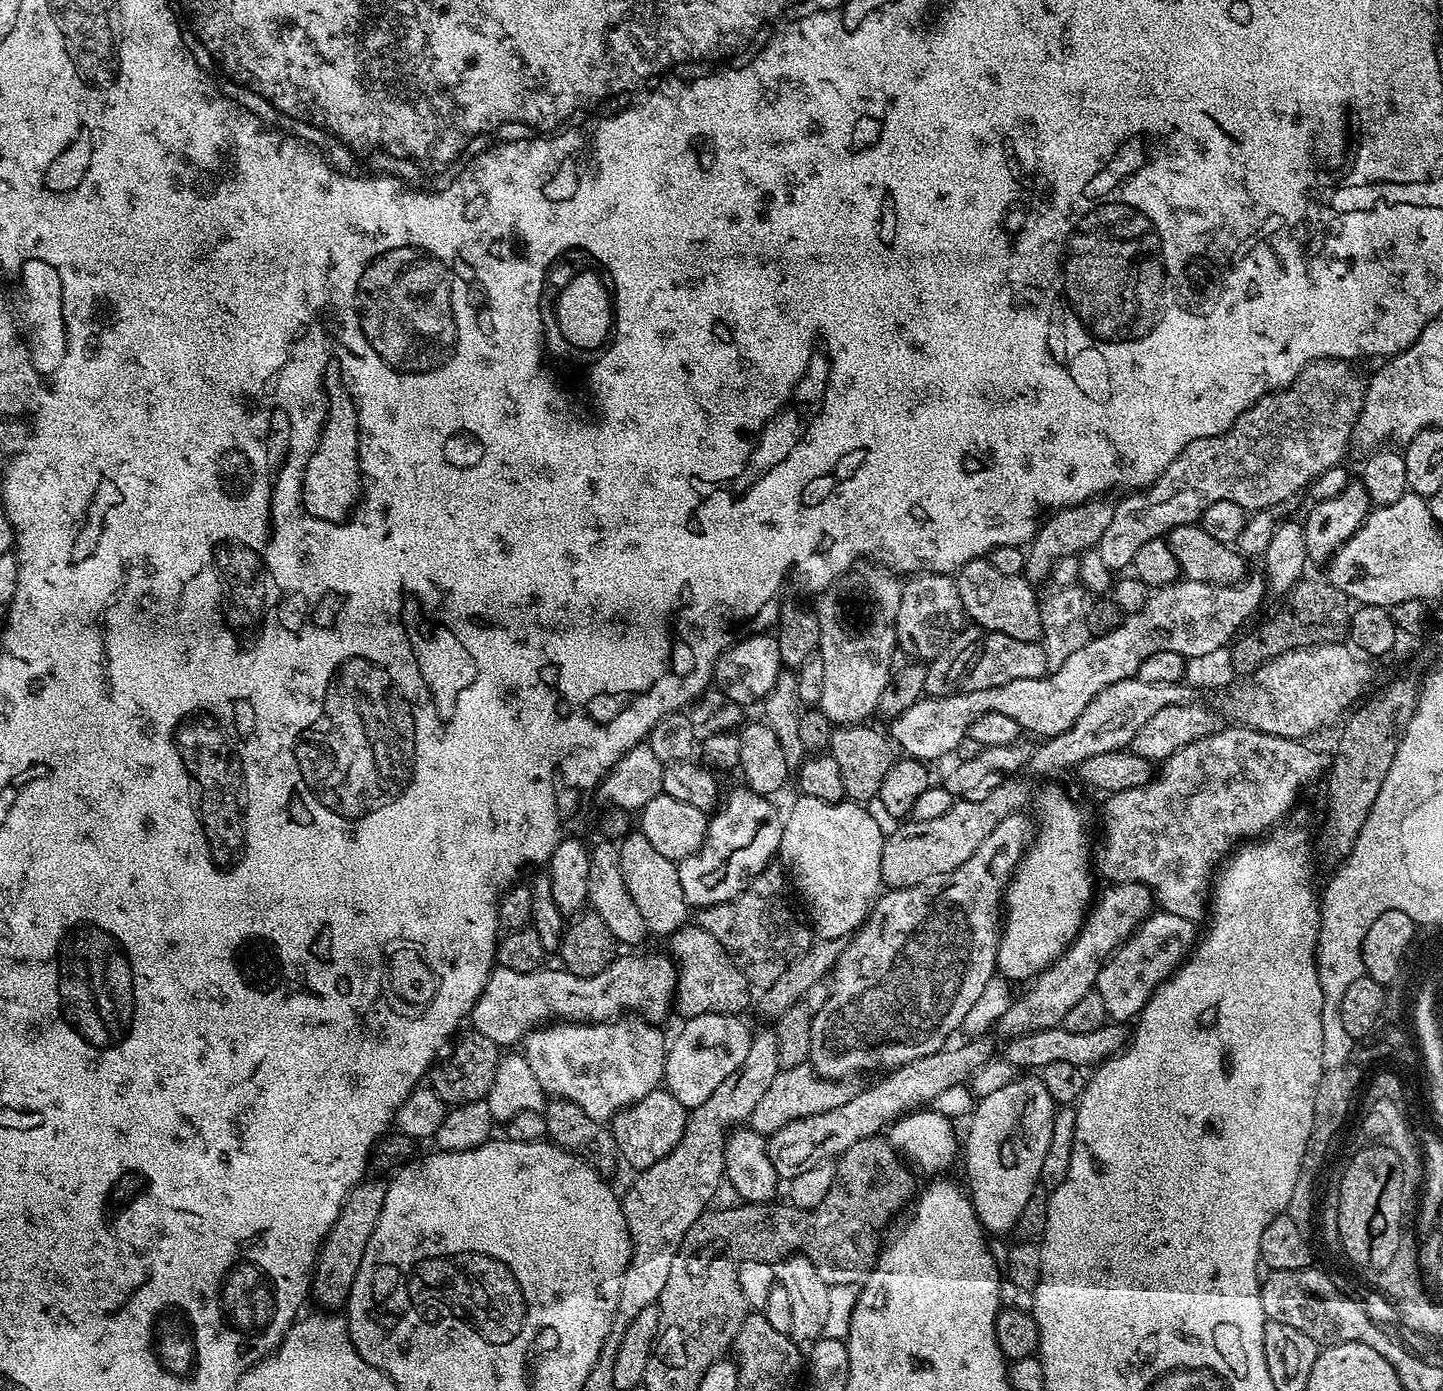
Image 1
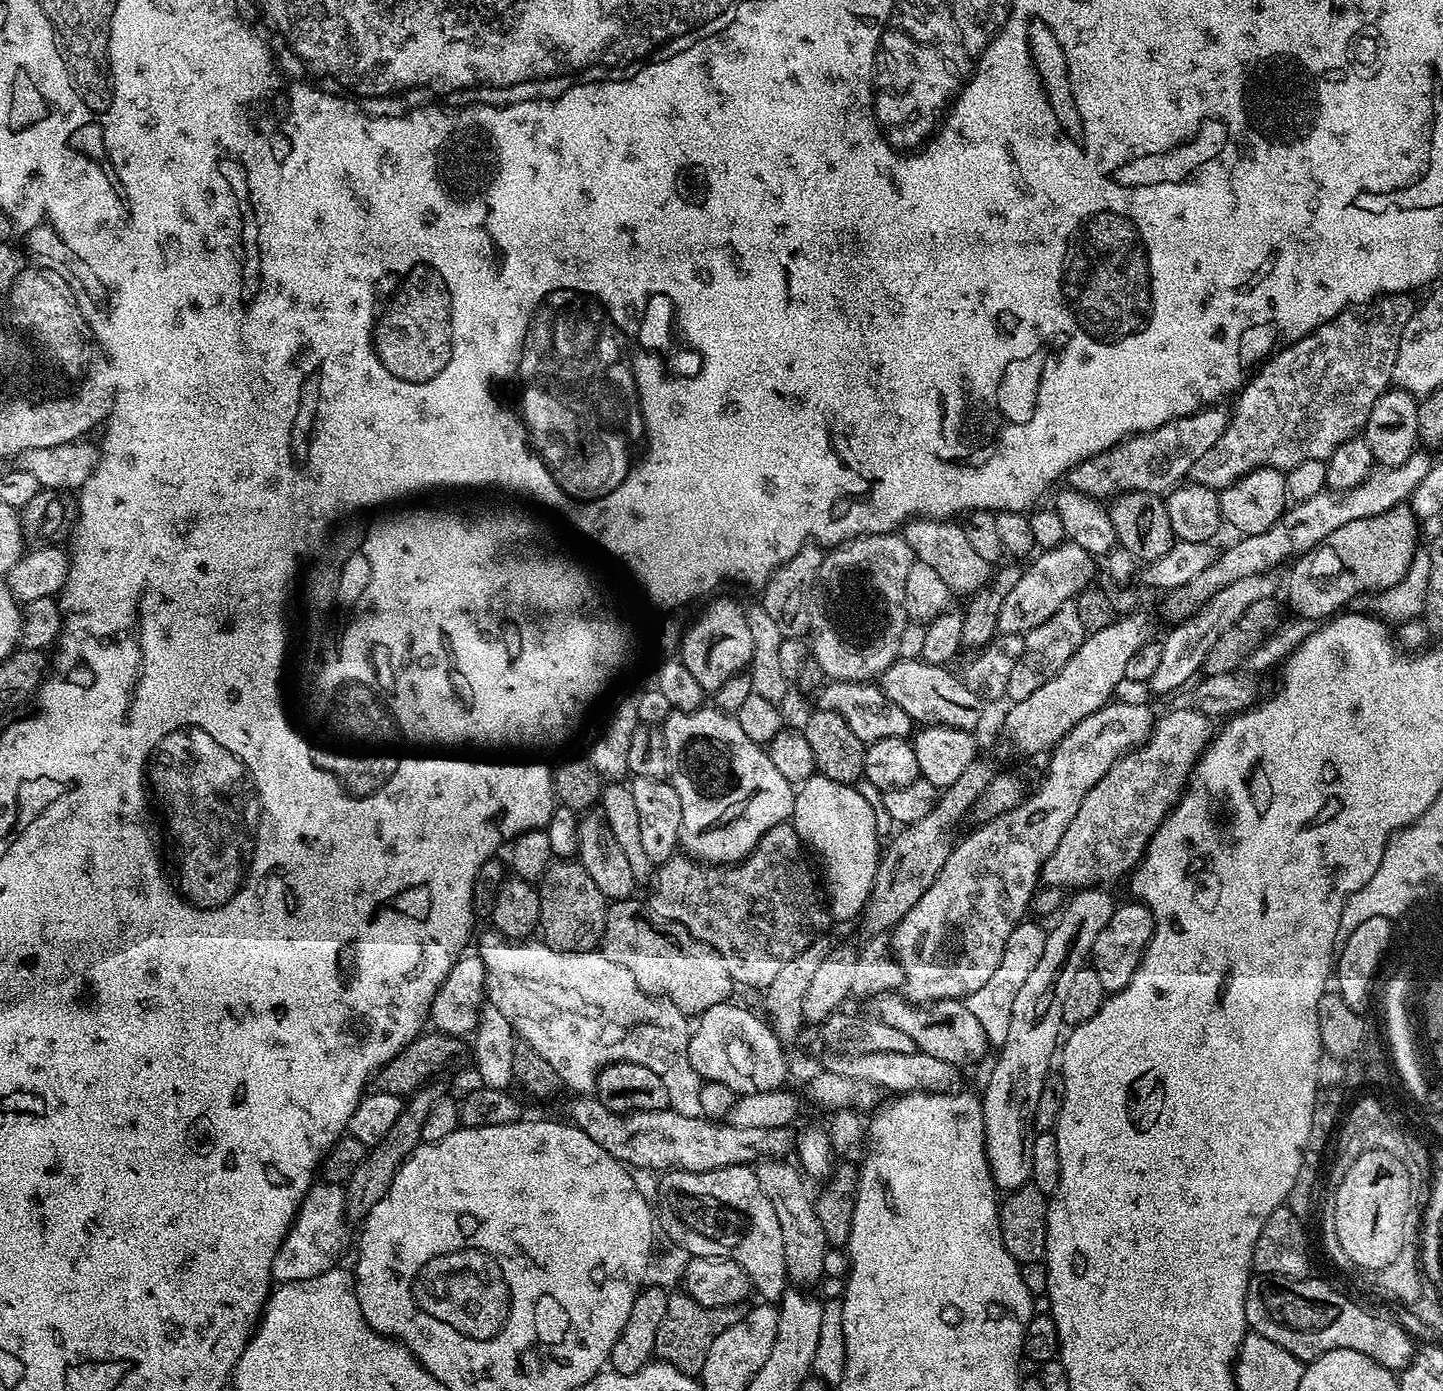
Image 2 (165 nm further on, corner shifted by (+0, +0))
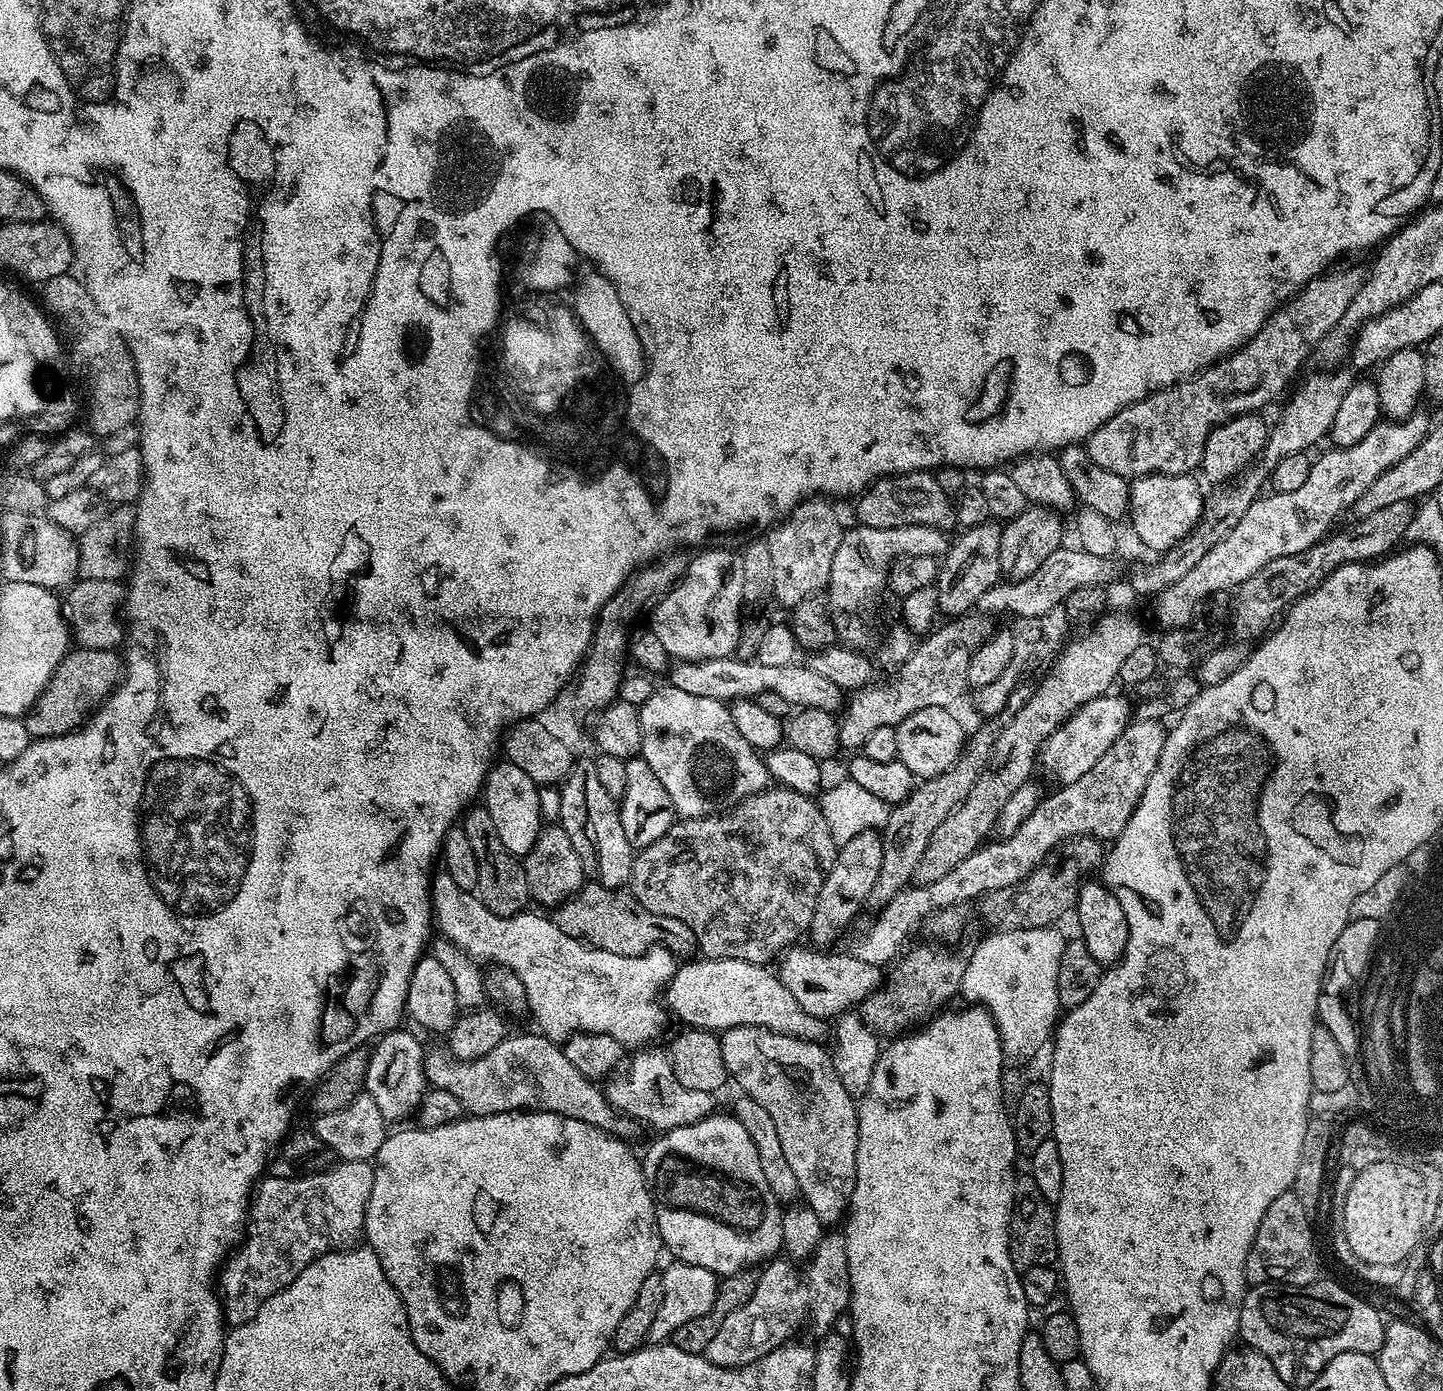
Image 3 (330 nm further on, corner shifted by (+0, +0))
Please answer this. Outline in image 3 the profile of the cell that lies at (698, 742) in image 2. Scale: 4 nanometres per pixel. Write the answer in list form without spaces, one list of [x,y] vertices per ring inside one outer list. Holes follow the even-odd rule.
[[[657,687],[652,696],[639,705],[639,755],[650,762],[650,770],[654,770],[654,775],[660,779],[662,786],[666,786],[666,794],[670,794],[670,802],[674,802],[677,817],[715,816],[727,812],[755,792],[769,787],[770,777],[768,767],[764,764],[764,756],[752,748],[750,742],[742,738],[742,734],[738,734],[731,707],[725,701],[698,698],[698,694],[686,694],[686,690],[663,687]]]

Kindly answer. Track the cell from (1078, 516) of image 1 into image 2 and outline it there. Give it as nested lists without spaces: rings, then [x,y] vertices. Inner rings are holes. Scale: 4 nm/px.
[[[1224,406],[1201,408],[1154,430],[1141,432],[1139,436],[1129,436],[1121,444],[1078,462],[1066,473],[1067,487],[1101,502],[1121,496],[1123,492],[1167,493],[1177,487],[1191,473],[1194,462],[1222,438],[1230,412],[1220,407]]]

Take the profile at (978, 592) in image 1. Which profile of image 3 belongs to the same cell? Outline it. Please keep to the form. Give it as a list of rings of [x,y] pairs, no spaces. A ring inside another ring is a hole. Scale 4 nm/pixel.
[[[931,471],[899,472],[896,476],[883,476],[855,497],[856,520],[866,527],[900,527],[921,524],[951,530],[957,527],[953,497],[938,486]]]

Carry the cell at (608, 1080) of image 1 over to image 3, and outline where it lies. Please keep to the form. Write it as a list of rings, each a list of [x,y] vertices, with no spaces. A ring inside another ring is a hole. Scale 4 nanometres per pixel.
[[[443,870],[431,877],[430,891],[434,924],[438,930],[440,928],[439,933],[477,962],[510,966],[510,970],[514,970],[514,974],[518,974],[526,986],[531,1019],[536,1019],[540,1027],[537,1029],[548,1039],[564,1042],[573,1033],[593,1032],[616,1038],[625,1049],[640,1050],[663,1034],[666,1012],[658,999],[658,993],[671,980],[678,967],[677,957],[670,950],[657,946],[640,956],[610,954],[601,948],[593,948],[583,940],[574,939],[556,925],[555,919],[548,917],[547,920],[533,910],[525,910],[516,916],[499,917],[498,914],[492,914],[476,894],[461,890],[458,882],[454,882],[454,878],[450,878]]]

